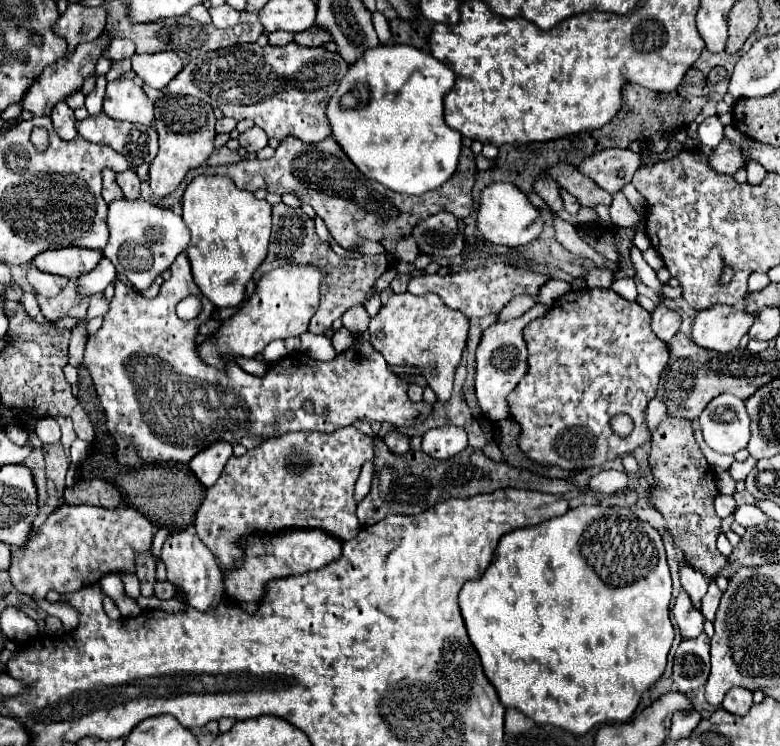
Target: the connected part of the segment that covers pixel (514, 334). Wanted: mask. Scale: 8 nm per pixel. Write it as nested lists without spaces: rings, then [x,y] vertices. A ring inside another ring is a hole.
[[[535,305],[529,309],[525,315],[509,321],[495,321],[489,325],[483,335],[481,343],[477,347],[477,377],[475,377],[475,391],[477,391],[477,401],[481,411],[491,419],[491,421],[503,421],[511,417],[511,409],[507,403],[507,395],[517,387],[517,383],[523,379],[527,373],[527,345],[523,339],[523,327],[539,319],[541,315],[547,313],[549,307],[545,305]]]

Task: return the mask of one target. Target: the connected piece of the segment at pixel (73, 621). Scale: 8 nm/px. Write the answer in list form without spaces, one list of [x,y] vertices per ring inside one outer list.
[[[37,601],[37,606],[43,609],[43,611],[47,611],[49,615],[57,615],[61,619],[65,631],[77,629],[77,625],[79,625],[79,611],[75,607],[71,607],[67,603],[55,603],[55,605],[51,605],[47,601]]]

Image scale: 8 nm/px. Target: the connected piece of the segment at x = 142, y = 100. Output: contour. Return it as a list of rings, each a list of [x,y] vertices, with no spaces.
[[[117,79],[107,83],[103,111],[117,121],[153,123],[153,103],[145,97],[139,83],[131,79]]]

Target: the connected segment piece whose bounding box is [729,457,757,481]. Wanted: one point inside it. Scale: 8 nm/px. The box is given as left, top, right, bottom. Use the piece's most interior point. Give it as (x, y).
(740, 470)

